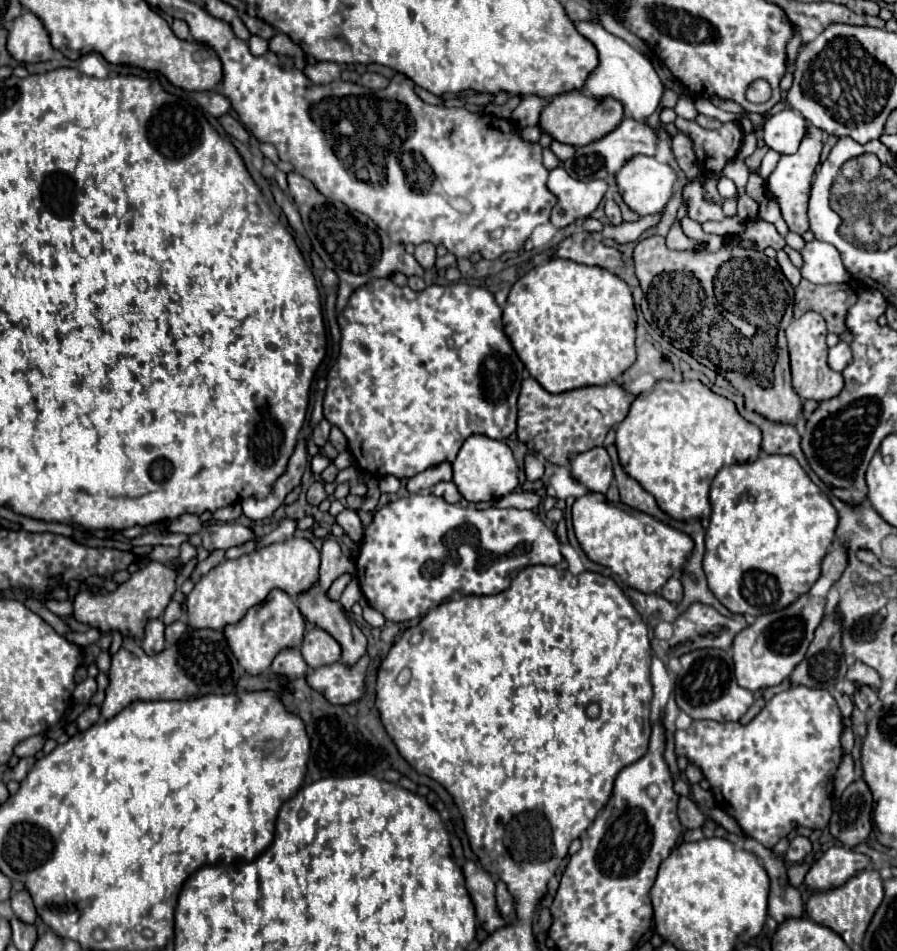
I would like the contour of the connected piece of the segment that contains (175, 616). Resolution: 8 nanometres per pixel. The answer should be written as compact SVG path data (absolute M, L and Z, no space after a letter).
M171 600L171 604L167 606L167 610L165 610L165 614L163 614L163 622L165 622L165 624L173 624L173 622L177 622L181 616L183 616L181 604L175 602L175 600Z

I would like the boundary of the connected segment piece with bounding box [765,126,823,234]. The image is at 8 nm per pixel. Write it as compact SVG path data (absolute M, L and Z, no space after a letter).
M809 126L809 136L805 136L805 140L801 142L801 148L797 154L793 156L781 156L777 168L773 170L773 174L767 178L765 186L769 190L769 194L773 198L777 198L777 204L781 208L781 216L787 222L791 232L807 232L809 230L809 218L807 218L807 206L809 206L809 194L811 194L811 184L813 184L813 176L819 168L819 156L821 156L821 130Z

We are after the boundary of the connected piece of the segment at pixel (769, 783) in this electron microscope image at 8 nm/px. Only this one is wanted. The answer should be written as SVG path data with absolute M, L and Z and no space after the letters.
M797 686L797 688L789 688L785 692L779 692L775 694L767 704L765 708L745 726L741 726L739 722L713 722L713 720L693 720L693 724L687 728L687 730L677 730L675 732L675 754L683 754L689 758L689 762L697 764L707 782L711 784L711 790L713 790L713 796L717 800L719 806L727 806L731 812L733 812L733 818L739 822L741 830L751 836L753 840L761 842L765 848L773 848L781 838L785 838L789 834L789 824L799 824L799 826L805 826L805 828L811 828L811 830L819 830L819 828L825 828L829 824L829 816L831 816L831 796L833 796L833 774L837 772L837 766L841 762L841 744L839 744L839 738L841 738L841 730L843 730L843 724L841 724L841 712L833 700L833 696L827 692L827 690L811 690L811 688L805 688L805 686Z

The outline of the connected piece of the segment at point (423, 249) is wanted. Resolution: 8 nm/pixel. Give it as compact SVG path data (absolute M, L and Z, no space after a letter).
M425 242L425 244L419 244L417 248L415 248L415 260L425 268L425 270L431 270L433 268L433 264L435 264L435 246L433 244L429 244L429 242Z

